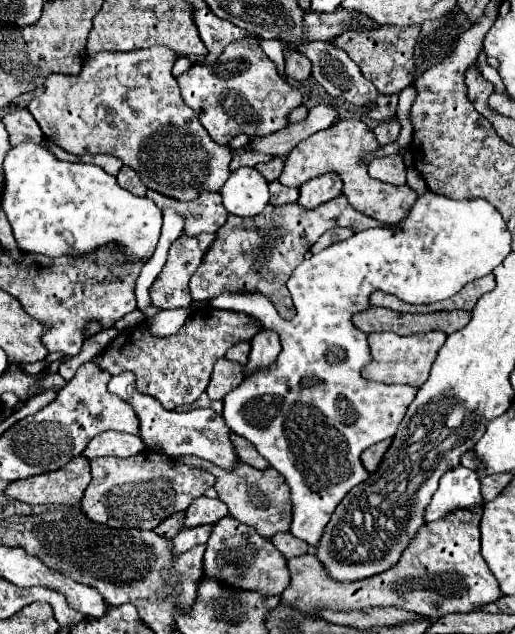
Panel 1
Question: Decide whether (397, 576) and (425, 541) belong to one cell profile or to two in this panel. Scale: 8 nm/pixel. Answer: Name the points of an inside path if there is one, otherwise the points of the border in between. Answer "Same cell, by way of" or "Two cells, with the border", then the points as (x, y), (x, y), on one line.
Same cell, by way of (409, 558)

